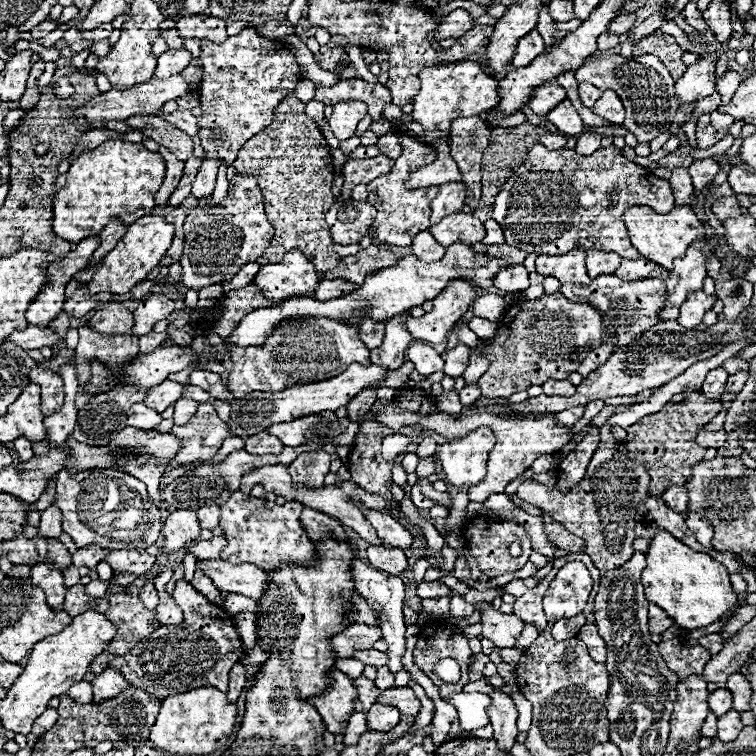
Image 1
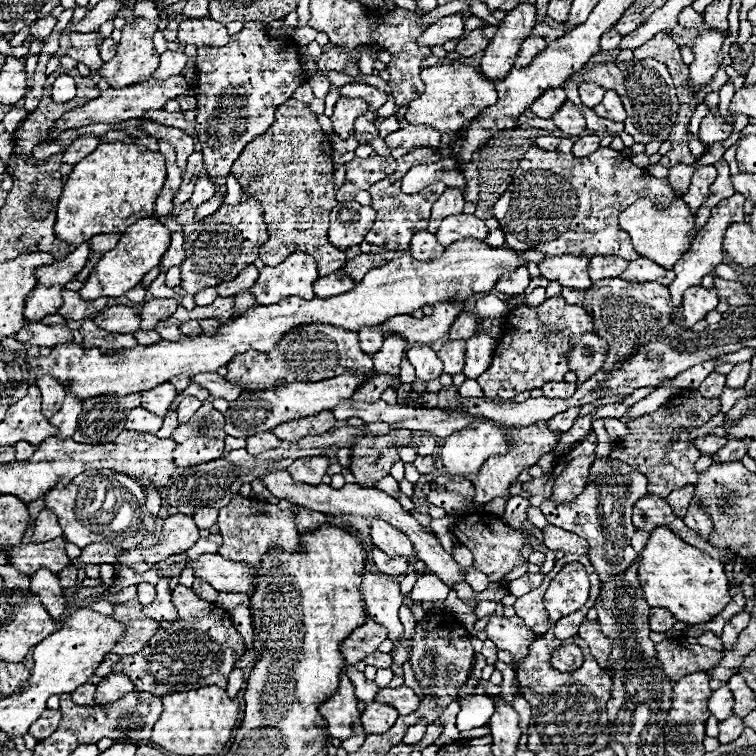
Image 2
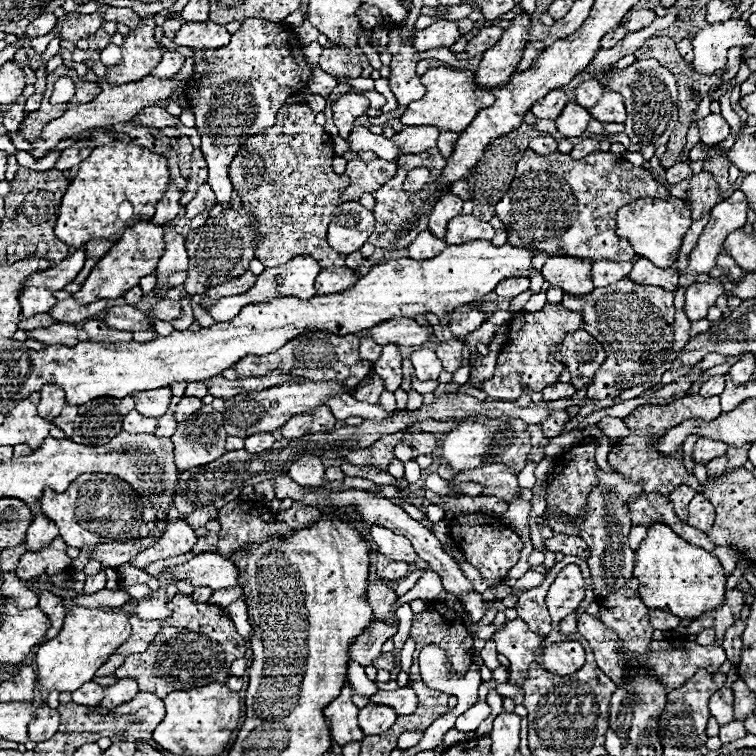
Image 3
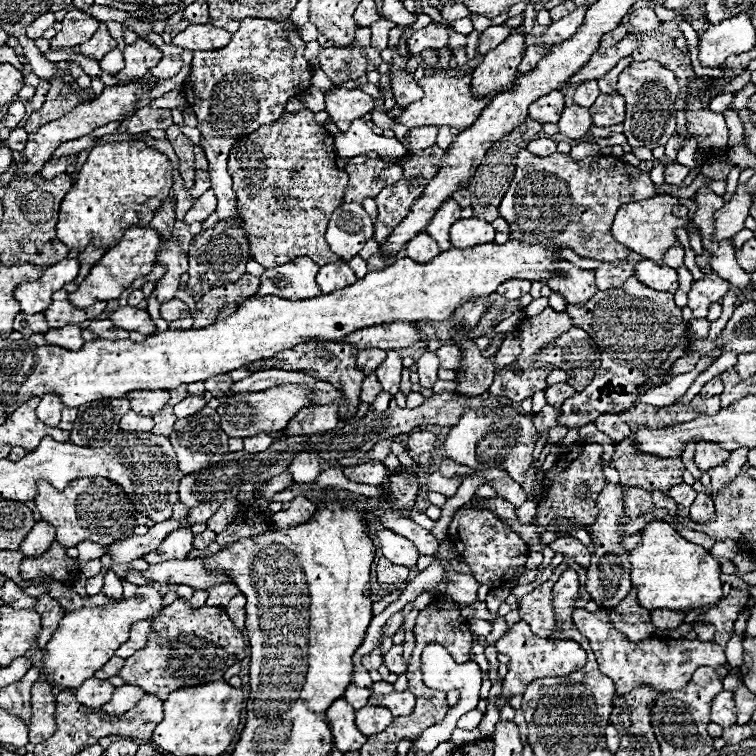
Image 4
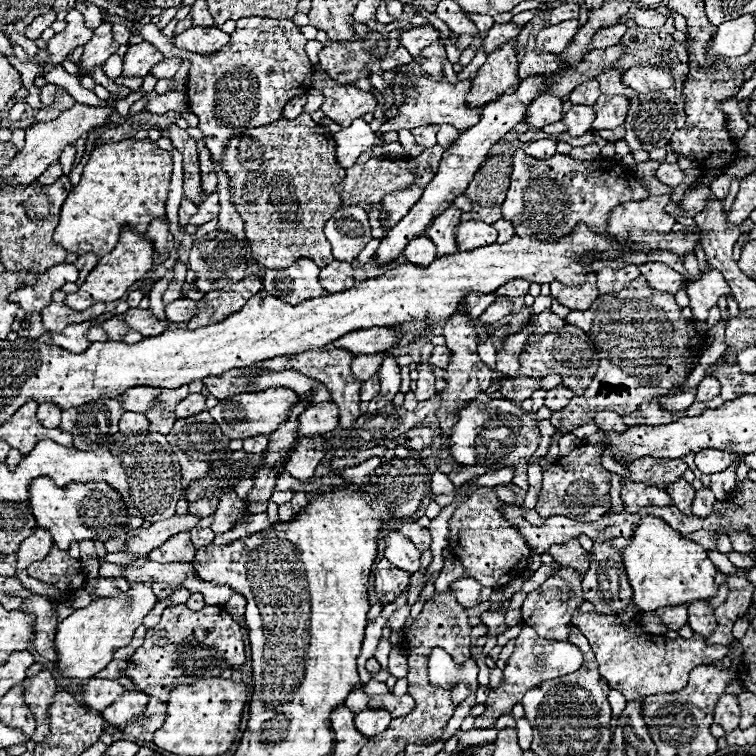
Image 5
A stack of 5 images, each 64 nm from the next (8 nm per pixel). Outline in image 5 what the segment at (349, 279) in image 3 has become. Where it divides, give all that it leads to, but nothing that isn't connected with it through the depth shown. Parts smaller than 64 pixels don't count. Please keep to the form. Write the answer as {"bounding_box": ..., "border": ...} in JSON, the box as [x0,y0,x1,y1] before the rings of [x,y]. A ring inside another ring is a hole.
{"bounding_box":[320,260,354,292],"border":[[[334,260],[332,264],[324,266],[320,270],[320,284],[326,292],[340,292],[340,290],[348,290],[354,284],[354,268],[348,262],[338,262]]]}

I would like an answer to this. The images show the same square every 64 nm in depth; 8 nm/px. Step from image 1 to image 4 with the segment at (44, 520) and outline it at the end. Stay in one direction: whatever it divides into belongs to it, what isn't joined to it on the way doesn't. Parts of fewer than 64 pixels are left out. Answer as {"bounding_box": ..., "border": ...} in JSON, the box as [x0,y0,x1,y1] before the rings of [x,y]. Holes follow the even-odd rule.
{"bounding_box":[20,520,56,558],"border":[[[38,520],[34,524],[34,528],[30,530],[30,534],[24,538],[20,552],[24,554],[24,558],[38,558],[40,554],[44,554],[44,550],[48,550],[48,546],[52,546],[52,542],[56,540],[56,532],[50,524]]]}

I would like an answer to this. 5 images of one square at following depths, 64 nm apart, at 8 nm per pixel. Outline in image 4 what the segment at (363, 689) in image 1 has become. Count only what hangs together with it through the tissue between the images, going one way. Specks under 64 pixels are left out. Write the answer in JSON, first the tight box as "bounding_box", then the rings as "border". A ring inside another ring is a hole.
{"bounding_box":[354,664,372,688],"border":[[[354,664],[356,670],[354,670],[354,684],[360,686],[360,688],[370,688],[372,686],[372,678],[368,674],[368,670],[362,666],[362,664]]]}

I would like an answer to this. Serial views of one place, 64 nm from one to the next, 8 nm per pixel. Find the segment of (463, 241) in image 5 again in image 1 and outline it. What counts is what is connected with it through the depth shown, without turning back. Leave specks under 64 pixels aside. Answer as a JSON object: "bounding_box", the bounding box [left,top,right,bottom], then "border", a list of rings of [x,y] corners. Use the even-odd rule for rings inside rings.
{"bounding_box":[430,212,486,248],"border":[[[464,212],[442,218],[436,226],[430,228],[430,232],[436,238],[436,242],[440,242],[444,248],[448,248],[454,242],[474,244],[480,242],[486,234],[484,224],[472,214],[464,214]]]}

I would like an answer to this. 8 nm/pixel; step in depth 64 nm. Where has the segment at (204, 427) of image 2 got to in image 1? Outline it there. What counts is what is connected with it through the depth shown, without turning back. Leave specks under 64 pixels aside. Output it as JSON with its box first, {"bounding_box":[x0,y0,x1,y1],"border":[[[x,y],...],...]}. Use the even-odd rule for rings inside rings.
{"bounding_box":[171,402,232,466],"border":[[[206,402],[198,406],[198,412],[188,424],[172,426],[171,433],[180,438],[180,450],[174,456],[180,466],[210,460],[216,456],[222,442],[232,436],[226,422],[218,418],[214,406]]]}

